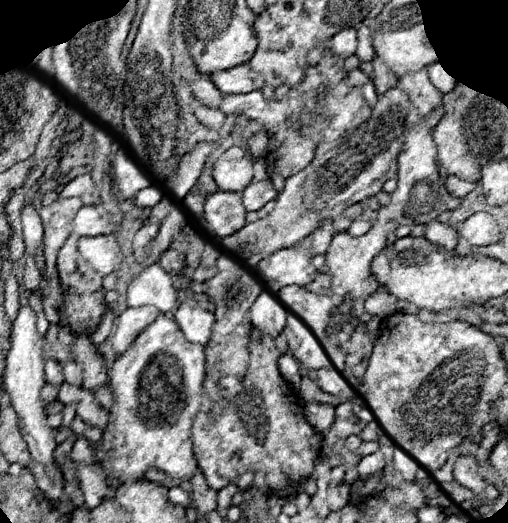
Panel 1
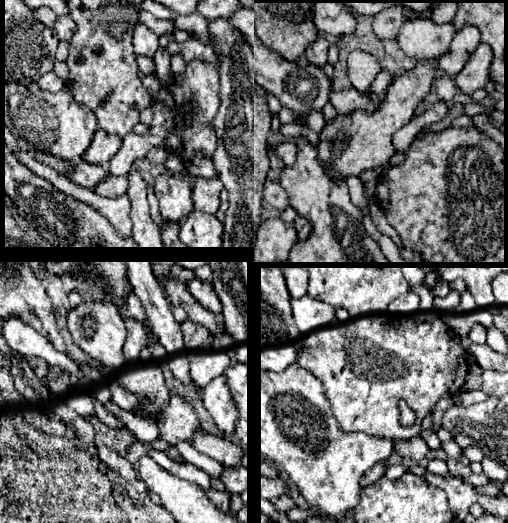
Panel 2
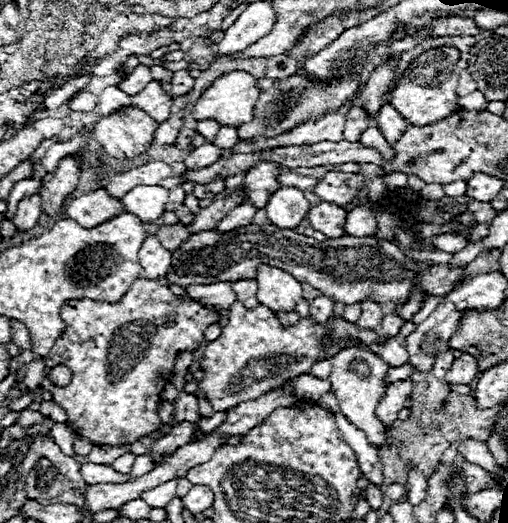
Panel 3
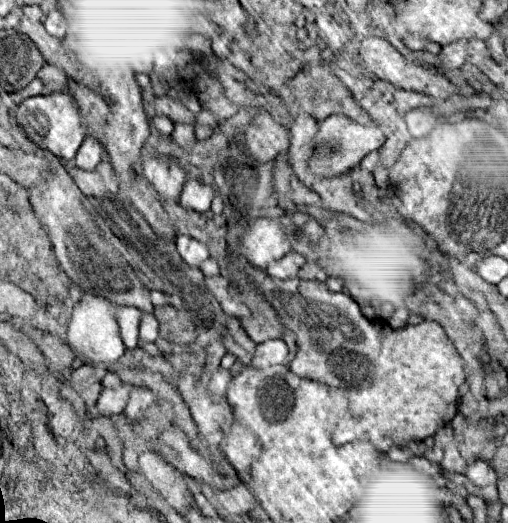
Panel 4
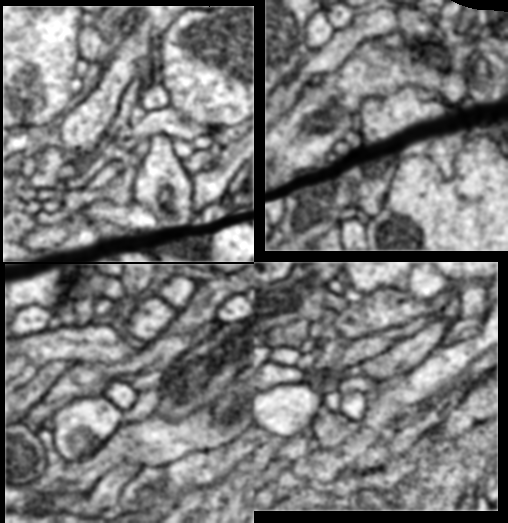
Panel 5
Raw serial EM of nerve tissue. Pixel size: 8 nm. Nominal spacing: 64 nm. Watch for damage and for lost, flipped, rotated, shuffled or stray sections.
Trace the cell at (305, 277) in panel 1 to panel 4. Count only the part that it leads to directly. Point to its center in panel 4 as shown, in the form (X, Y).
(265, 241)

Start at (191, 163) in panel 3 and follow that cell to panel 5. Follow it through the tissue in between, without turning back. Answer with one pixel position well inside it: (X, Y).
(281, 355)

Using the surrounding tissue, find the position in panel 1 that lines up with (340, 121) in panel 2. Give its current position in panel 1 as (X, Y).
(420, 246)

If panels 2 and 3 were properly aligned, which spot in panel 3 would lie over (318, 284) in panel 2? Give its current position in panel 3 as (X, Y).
(240, 315)

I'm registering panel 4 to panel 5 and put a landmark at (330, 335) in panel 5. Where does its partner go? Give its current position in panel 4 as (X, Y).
(178, 366)

